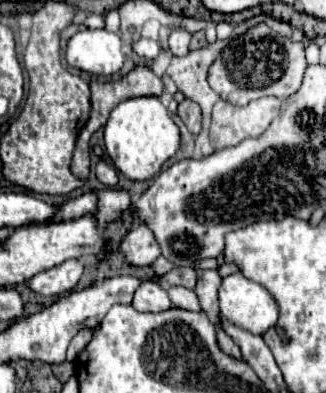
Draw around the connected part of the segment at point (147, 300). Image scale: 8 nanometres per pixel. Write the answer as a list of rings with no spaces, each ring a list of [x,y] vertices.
[[[146,280],[136,290],[132,306],[140,312],[164,312],[172,308],[172,300],[168,296],[168,290],[162,284]]]

